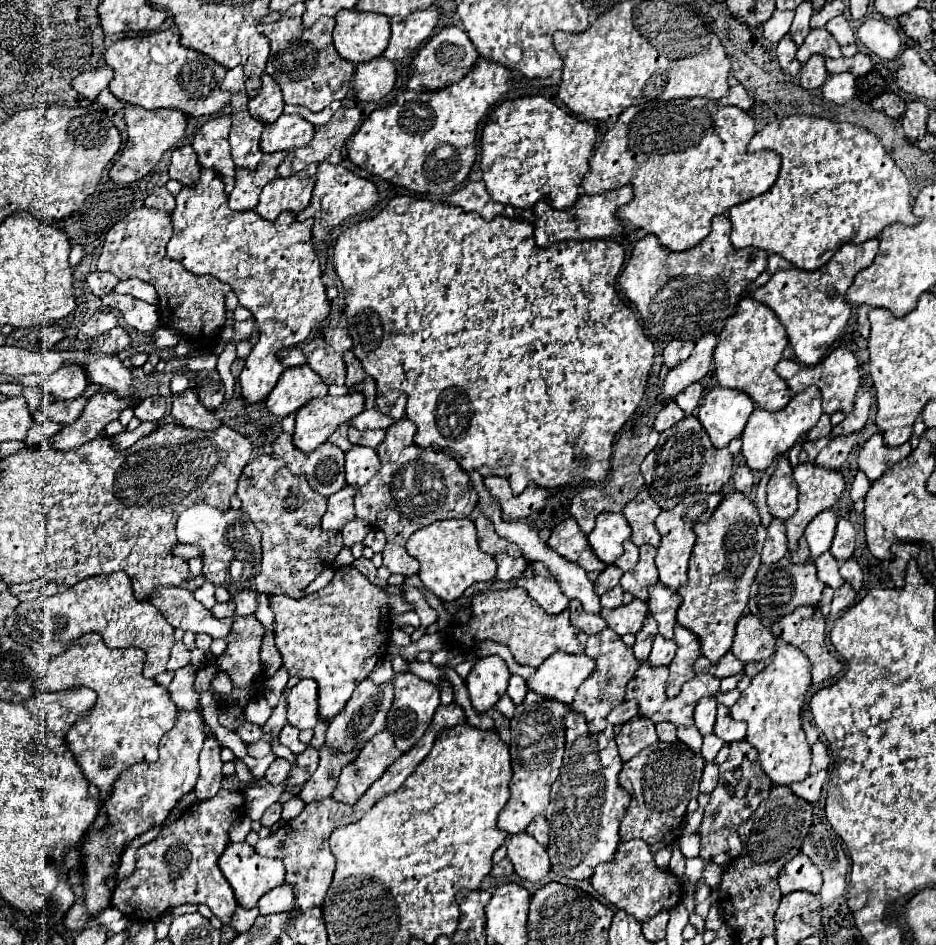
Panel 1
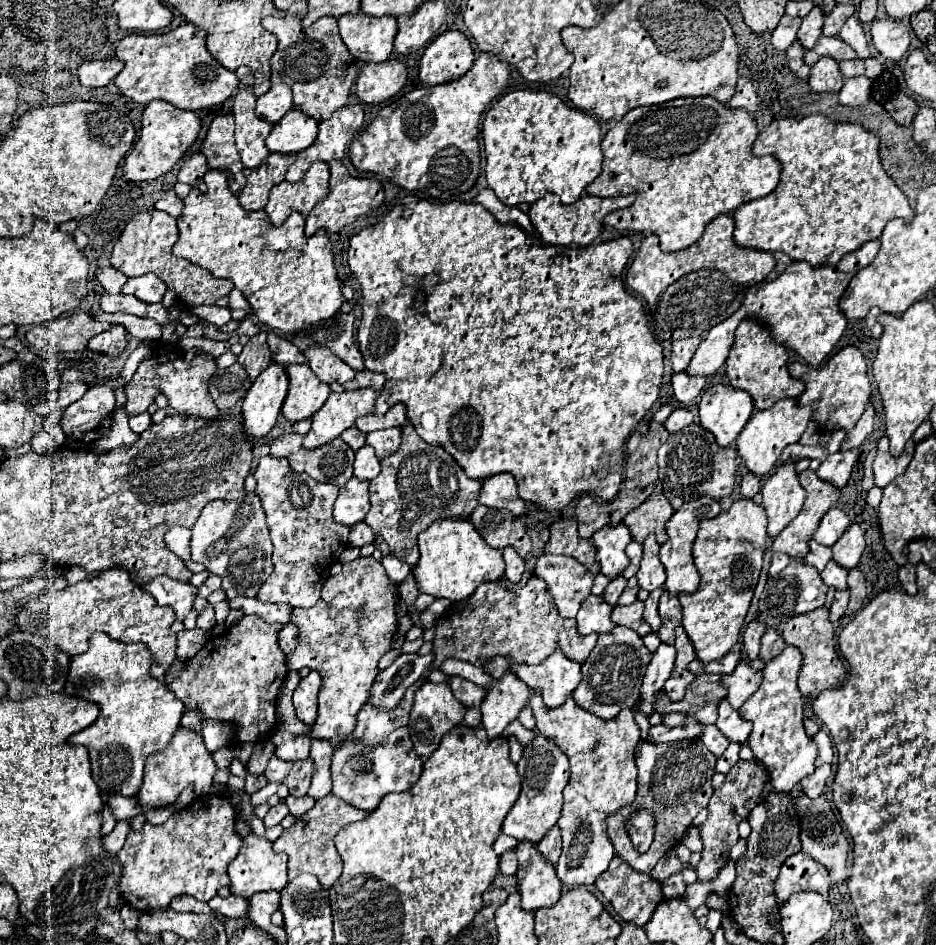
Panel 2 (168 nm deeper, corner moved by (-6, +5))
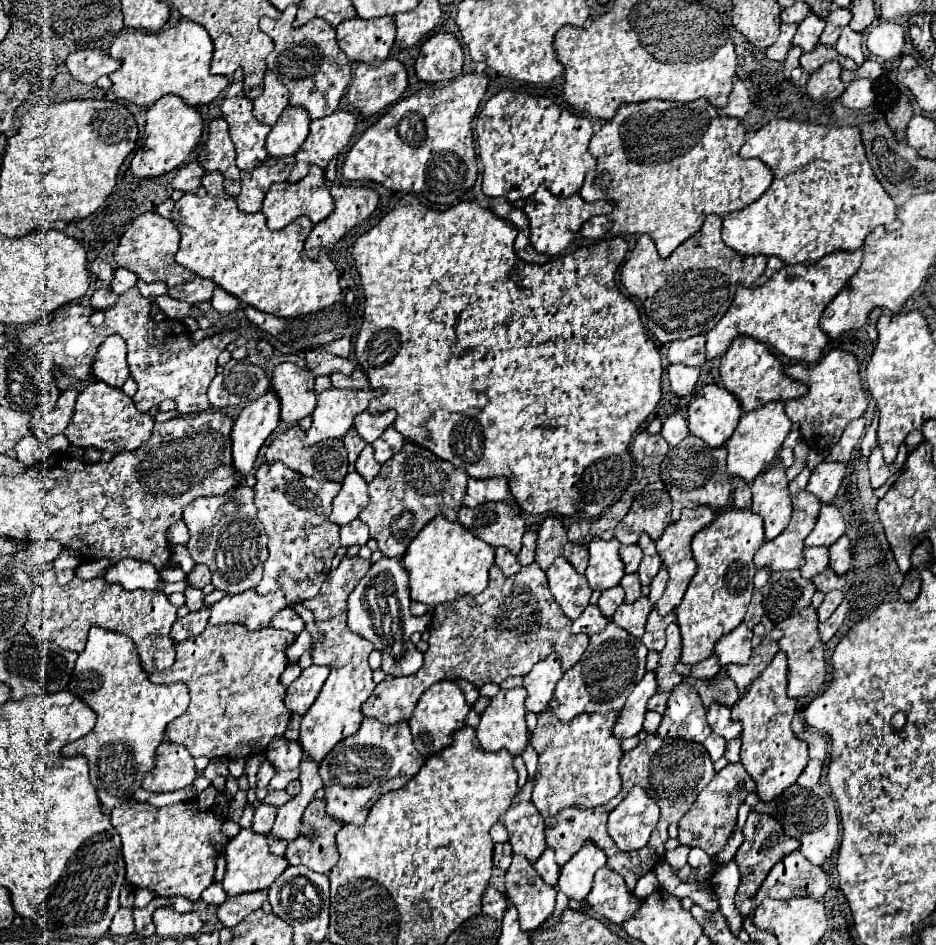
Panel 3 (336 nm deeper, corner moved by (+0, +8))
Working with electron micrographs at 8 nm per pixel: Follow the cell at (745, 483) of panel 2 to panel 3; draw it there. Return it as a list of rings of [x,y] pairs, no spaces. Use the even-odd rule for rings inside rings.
[[[739,479],[735,491],[733,491],[733,503],[735,507],[741,507],[741,509],[749,509],[751,507],[751,487],[747,481]]]

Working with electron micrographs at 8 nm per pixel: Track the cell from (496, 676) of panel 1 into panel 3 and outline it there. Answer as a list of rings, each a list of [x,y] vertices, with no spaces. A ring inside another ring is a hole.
[[[525,687],[499,691],[481,713],[477,737],[483,749],[507,749],[511,755],[521,755],[529,743],[525,725]]]

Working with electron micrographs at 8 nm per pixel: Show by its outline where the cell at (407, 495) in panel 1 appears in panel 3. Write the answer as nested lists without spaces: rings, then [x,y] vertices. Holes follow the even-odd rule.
[[[405,441],[403,449],[383,463],[383,469],[395,469],[391,475],[379,475],[369,483],[369,505],[361,511],[359,519],[369,527],[371,537],[379,543],[379,551],[385,557],[401,559],[413,541],[413,537],[437,515],[455,521],[463,507],[469,475],[465,469],[449,465],[449,461],[437,459],[427,449],[417,447],[413,441]]]

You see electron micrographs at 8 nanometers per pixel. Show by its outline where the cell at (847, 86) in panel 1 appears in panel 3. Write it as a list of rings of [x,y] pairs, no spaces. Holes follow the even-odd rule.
[[[853,79],[841,93],[839,101],[849,109],[867,109],[875,101],[871,79]]]

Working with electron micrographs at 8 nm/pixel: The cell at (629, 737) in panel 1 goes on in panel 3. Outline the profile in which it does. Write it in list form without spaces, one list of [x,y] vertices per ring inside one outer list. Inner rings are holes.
[[[685,681],[677,685],[673,691],[683,691],[683,693],[673,693],[669,697],[667,711],[657,729],[657,735],[659,737],[681,737],[687,741],[703,743],[711,735],[711,729],[705,719],[705,707],[699,695],[697,699],[689,695],[697,691],[691,689]]]

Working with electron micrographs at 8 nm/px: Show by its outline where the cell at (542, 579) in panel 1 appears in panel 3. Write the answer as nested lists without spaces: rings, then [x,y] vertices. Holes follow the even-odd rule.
[[[557,557],[545,571],[549,579],[549,589],[561,611],[569,619],[577,619],[589,605],[589,583],[585,575],[577,573],[565,557]]]

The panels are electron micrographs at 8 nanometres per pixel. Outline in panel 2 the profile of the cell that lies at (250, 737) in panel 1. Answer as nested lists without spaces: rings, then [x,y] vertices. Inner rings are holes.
[[[219,722],[203,724],[203,740],[209,752],[227,746],[229,738],[231,738],[231,728],[227,728],[227,724],[219,724]]]

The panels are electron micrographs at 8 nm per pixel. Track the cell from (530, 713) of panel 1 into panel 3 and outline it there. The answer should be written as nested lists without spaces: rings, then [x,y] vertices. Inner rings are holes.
[[[535,777],[527,779],[525,787],[513,797],[511,807],[501,817],[503,827],[509,831],[509,843],[513,847],[513,853],[525,855],[529,861],[535,861],[547,847],[543,833],[545,829],[543,817],[537,813],[531,801],[533,785]]]

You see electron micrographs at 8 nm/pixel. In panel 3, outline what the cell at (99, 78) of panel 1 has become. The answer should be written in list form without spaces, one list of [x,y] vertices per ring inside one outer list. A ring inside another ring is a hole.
[[[81,49],[67,57],[69,73],[81,83],[95,83],[101,75],[109,75],[119,69],[121,61],[113,59],[101,49]]]

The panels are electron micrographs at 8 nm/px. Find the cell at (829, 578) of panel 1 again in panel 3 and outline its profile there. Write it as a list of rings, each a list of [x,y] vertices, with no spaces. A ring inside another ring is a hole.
[[[829,567],[825,569],[825,573],[819,573],[819,575],[813,577],[811,581],[813,581],[815,587],[817,587],[819,591],[823,591],[823,593],[829,593],[829,591],[833,591],[833,589],[839,589],[839,591],[845,589],[845,577],[833,573],[833,569],[829,569]]]

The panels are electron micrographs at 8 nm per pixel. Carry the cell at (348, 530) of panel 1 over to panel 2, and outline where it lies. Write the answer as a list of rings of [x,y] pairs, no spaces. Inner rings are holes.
[[[357,522],[355,526],[351,526],[351,534],[349,534],[349,546],[365,546],[369,542],[375,540],[375,534],[371,532],[371,528],[365,522]]]

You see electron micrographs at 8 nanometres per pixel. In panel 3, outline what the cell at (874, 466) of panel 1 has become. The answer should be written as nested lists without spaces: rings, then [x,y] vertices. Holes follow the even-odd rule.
[[[901,445],[899,453],[897,453],[897,459],[889,465],[883,461],[883,455],[881,455],[881,447],[875,447],[871,451],[871,457],[869,457],[869,475],[871,475],[871,487],[877,489],[881,487],[891,475],[895,475],[903,463],[905,463],[905,457],[907,457],[907,447]]]

